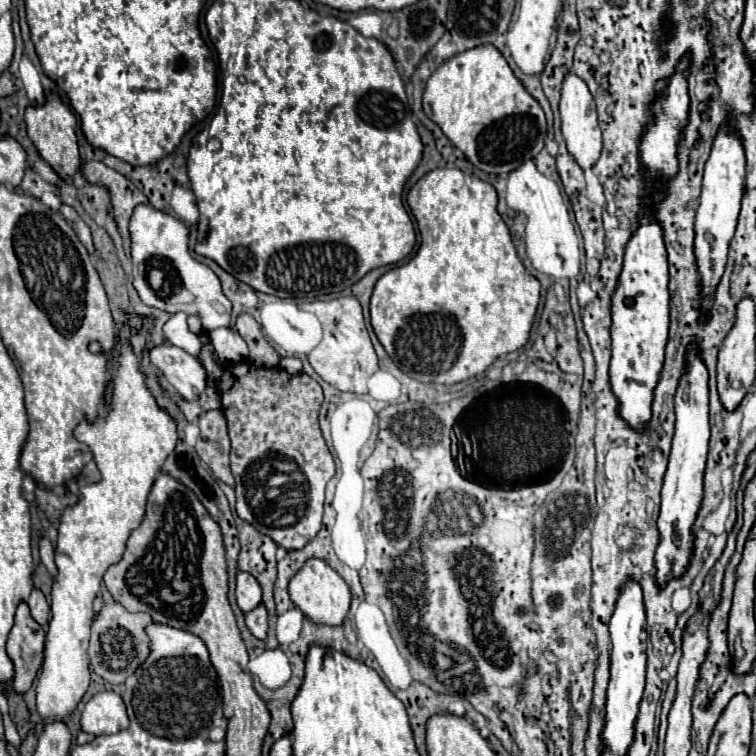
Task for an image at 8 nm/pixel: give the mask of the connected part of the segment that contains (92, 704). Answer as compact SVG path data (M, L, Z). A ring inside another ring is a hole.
M114 691L96 693L82 711L82 731L92 735L112 735L128 727L126 705Z

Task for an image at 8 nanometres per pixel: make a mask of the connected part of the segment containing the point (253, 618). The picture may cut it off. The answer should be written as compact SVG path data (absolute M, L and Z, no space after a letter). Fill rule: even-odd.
M260 603L258 607L254 607L254 611L246 613L246 625L252 631L254 637L258 639L266 639L266 629L268 629L268 615L266 615L266 607L264 603Z

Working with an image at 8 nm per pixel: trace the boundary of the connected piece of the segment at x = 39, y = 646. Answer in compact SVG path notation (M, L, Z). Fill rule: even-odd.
M22 601L16 609L14 627L6 643L6 653L14 663L12 687L20 695L32 687L34 677L42 665L44 637L44 629L32 619L28 603Z

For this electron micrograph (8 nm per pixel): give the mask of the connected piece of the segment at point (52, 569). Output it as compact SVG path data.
M44 537L42 541L40 541L40 559L42 559L42 563L46 565L46 569L48 569L48 573L54 577L56 575L56 563L54 563L54 549L52 549L52 545L50 545L50 541Z

